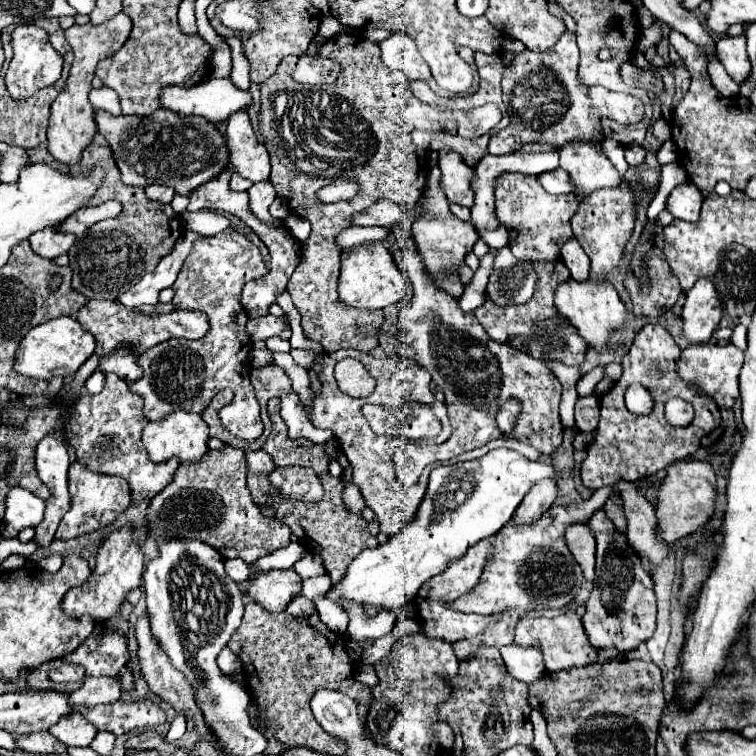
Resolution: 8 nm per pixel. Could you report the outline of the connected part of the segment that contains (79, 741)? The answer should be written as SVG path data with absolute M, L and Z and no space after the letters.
M72 713L70 717L58 721L56 725L52 725L50 733L66 743L66 745L74 745L74 747L86 747L90 745L90 741L96 737L96 729L94 725L90 725L90 721L84 719L84 715L80 713Z

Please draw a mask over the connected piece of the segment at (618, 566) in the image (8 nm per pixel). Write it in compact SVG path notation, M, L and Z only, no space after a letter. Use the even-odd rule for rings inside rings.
M596 511L590 519L590 529L596 537L596 579L594 587L590 591L590 597L586 601L586 611L582 615L584 631L590 639L590 645L594 649L616 649L620 657L628 657L632 651L638 649L640 643L646 643L652 637L652 631L656 629L656 597L654 597L654 583L652 577L642 567L640 557L626 547L626 537L618 533L612 525L612 521L604 515L604 511Z

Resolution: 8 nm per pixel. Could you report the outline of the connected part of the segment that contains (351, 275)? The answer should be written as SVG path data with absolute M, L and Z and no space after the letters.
M382 243L344 249L340 261L342 261L342 269L340 269L340 281L338 281L338 297L350 307L384 309L400 301L410 287L410 281L398 269L396 261L392 259L392 255Z

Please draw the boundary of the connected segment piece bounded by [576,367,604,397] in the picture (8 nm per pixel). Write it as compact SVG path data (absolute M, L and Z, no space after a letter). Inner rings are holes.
M594 367L590 373L586 373L586 375L578 381L578 385L576 385L578 395L580 395L580 397L592 395L594 389L596 389L596 383L602 381L602 377L604 377L604 367Z

